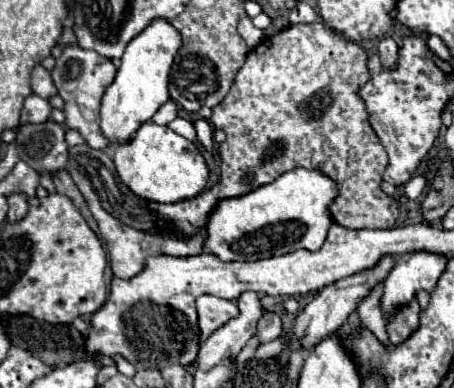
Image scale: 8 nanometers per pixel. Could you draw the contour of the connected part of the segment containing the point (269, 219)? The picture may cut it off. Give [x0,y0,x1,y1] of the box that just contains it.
[204,167,338,261]

